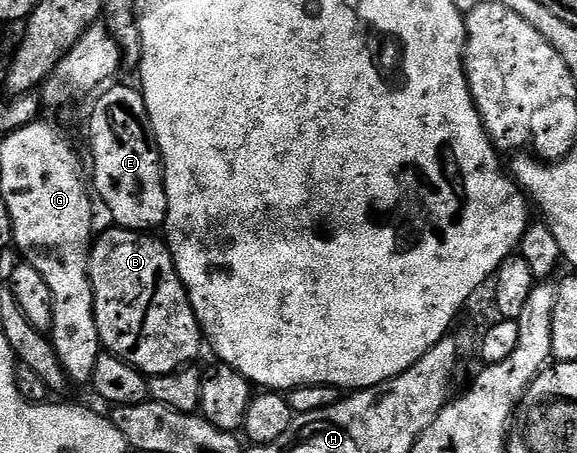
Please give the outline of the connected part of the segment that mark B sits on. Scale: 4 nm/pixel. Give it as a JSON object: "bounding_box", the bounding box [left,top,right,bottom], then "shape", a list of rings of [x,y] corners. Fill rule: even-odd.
{"bounding_box":[89,229,203,376],"shape":[[[112,229],[102,238],[100,235],[89,251],[89,279],[93,285],[95,324],[99,328],[102,347],[146,376],[170,374],[196,363],[201,346],[203,350],[201,325],[179,280],[168,245],[160,237],[153,238],[157,236],[145,232]]]}

